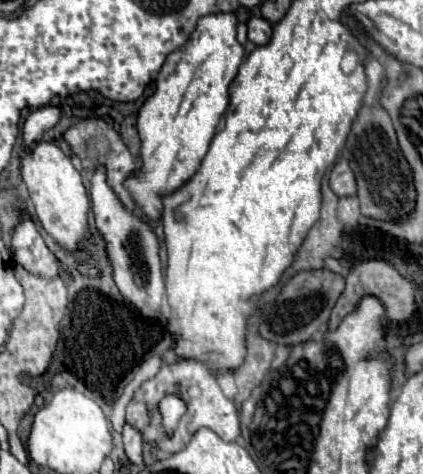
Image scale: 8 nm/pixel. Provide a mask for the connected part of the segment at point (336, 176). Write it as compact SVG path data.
M339 160L329 176L329 186L337 196L355 196L355 176L347 160Z

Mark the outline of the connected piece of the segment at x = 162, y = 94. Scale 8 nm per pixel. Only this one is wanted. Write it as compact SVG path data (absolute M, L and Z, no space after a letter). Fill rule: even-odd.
M233 12L203 16L187 38L187 44L167 56L157 74L155 92L143 102L137 114L141 168L123 182L147 220L161 218L163 198L179 190L197 172L229 104L229 84L239 72L243 56Z

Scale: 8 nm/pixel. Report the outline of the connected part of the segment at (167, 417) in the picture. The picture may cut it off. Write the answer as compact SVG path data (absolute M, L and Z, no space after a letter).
M163 396L163 400L159 402L159 414L169 434L177 428L177 422L185 414L185 410L187 408L179 396Z

